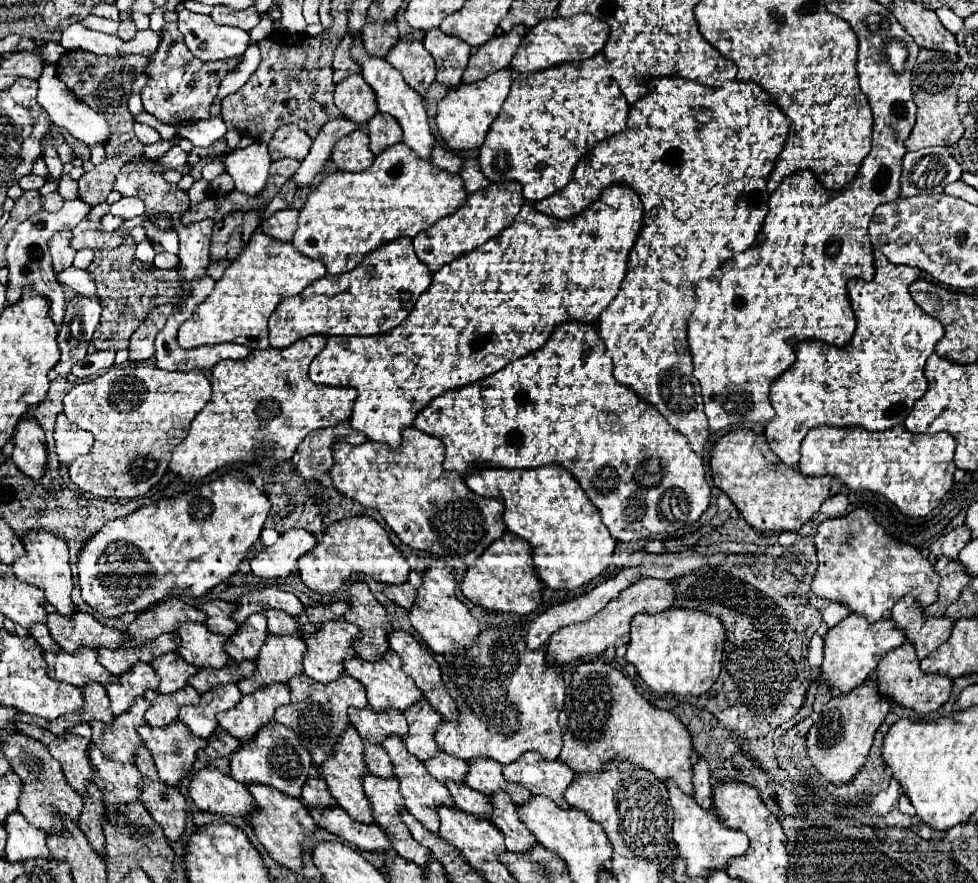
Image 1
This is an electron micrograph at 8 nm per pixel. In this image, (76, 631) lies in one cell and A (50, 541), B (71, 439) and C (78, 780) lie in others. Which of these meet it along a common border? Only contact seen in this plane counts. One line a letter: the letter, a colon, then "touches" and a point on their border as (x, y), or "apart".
A: touches (63, 615)
B: apart
C: apart

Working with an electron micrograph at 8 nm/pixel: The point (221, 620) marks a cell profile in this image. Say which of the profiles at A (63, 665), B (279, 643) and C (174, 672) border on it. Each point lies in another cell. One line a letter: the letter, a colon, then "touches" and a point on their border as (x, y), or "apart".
A: apart
B: apart
C: apart

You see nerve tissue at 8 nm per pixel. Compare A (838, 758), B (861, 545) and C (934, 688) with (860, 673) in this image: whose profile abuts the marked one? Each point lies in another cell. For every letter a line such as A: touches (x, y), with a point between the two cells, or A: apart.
A: touches (856, 686)
B: touches (867, 619)
C: touches (887, 653)

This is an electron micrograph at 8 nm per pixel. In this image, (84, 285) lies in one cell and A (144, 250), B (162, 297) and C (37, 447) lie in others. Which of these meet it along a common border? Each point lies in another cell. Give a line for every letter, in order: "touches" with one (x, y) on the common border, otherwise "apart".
A: apart
B: touches (94, 280)
C: apart

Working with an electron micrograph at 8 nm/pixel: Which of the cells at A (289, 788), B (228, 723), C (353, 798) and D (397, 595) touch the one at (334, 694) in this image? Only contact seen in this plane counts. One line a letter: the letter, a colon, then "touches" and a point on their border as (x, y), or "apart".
A: touches (297, 740)
B: touches (287, 703)
C: touches (333, 748)
D: apart

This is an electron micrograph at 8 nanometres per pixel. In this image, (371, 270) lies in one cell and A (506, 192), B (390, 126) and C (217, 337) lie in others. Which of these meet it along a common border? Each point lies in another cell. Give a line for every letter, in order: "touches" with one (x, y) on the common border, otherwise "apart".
A: touches (418, 257)
B: apart
C: touches (285, 299)

